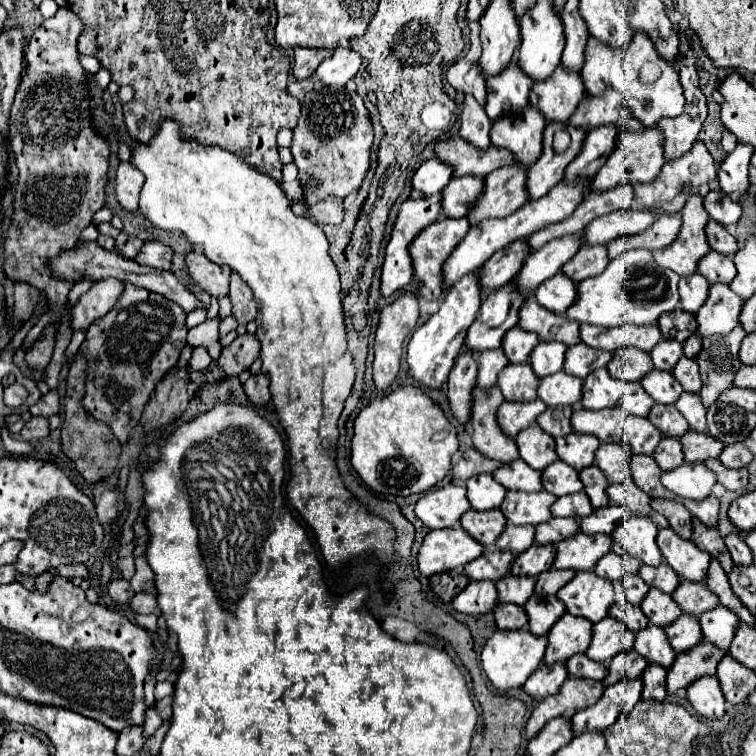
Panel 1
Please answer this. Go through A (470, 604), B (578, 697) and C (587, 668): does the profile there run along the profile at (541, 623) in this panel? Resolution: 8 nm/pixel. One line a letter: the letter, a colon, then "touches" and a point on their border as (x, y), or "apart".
A: apart
B: apart
C: apart

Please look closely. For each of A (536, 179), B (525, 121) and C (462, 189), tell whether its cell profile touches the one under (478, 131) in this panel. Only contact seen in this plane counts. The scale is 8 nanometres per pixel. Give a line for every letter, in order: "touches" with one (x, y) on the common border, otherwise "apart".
A: apart
B: touches (489, 133)
C: apart

